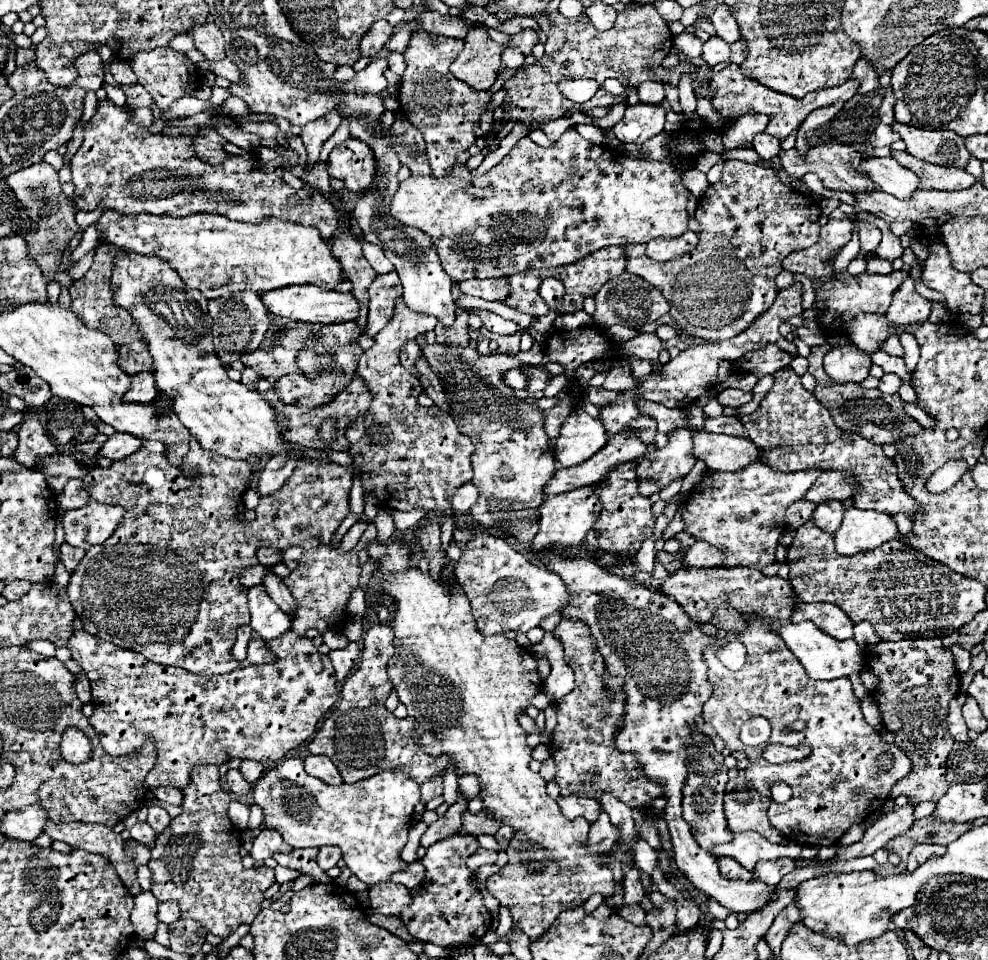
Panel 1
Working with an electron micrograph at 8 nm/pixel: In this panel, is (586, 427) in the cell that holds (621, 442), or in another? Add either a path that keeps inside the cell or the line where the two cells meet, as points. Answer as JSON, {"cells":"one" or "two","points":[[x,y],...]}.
{"cells":"two","points":[[575,466],[584,464],[584,461],[589,461],[593,456],[596,456],[596,453],[599,453],[607,445],[608,439],[611,436]]}

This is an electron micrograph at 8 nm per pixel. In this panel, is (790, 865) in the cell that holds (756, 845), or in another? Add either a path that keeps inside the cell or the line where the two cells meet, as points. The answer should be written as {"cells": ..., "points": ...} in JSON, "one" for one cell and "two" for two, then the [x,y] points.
{"cells":"two","points":[[753,872],[753,870],[756,868],[756,865],[759,864],[760,861],[767,861],[787,856],[796,860]]}

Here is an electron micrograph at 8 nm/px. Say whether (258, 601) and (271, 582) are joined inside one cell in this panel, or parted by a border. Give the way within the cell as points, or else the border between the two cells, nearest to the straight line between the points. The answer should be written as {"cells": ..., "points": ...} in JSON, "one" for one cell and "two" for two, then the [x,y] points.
{"cells":"two","points":[[263,584],[268,595],[274,600],[274,603],[292,618]]}

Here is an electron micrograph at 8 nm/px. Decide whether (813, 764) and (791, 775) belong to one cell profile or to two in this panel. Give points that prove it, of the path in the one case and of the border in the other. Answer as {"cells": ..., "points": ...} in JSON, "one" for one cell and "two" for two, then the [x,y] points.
{"cells":"one","points":[[802,770]]}

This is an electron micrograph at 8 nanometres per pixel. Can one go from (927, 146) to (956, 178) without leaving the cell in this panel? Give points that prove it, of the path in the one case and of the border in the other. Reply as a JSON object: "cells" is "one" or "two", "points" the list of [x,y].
{"cells":"two","points":[[906,151],[910,155],[934,165],[966,168]]}

